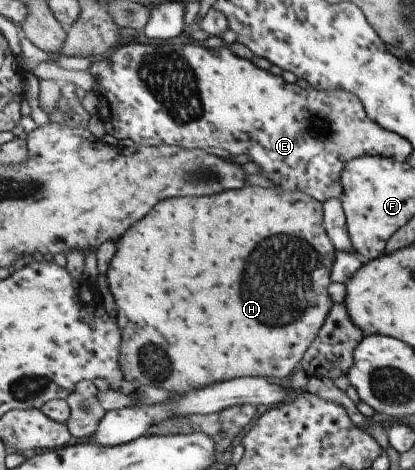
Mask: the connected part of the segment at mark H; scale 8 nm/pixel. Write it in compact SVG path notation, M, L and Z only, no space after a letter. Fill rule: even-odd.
M246 186L208 197L168 198L159 201L147 216L137 221L115 244L117 252L111 261L106 282L115 301L116 321L123 334L119 357L121 370L124 381L131 383L135 389L140 386L158 386L173 392L192 392L243 377L269 378L286 383L300 368L304 354L319 336L333 306L328 286L333 282L331 273L337 249L325 228L323 203L300 190L291 192L280 187ZM196 223L212 231L190 231L192 225L196 227Z

